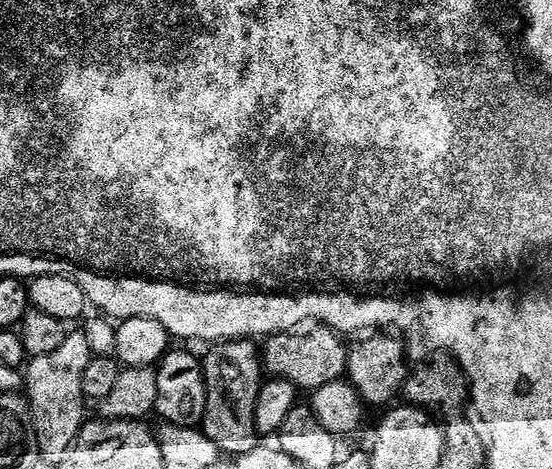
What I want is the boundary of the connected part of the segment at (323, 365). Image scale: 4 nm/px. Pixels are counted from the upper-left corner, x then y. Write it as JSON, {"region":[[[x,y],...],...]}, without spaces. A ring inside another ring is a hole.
{"region":[[[312,323],[311,325],[305,325],[299,329],[293,329],[271,336],[271,338],[265,342],[268,344],[264,347],[264,355],[262,351],[263,366],[266,368],[269,376],[290,381],[295,384],[298,389],[304,390],[305,387],[308,393],[316,392],[322,385],[339,383],[345,378],[350,358],[349,344],[344,344],[344,339],[340,335],[343,334],[341,334],[339,330],[326,327],[322,323]]]}

